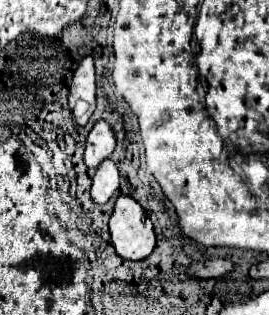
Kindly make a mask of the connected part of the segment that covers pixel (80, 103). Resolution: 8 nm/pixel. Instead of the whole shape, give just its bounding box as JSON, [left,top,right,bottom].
[69,56,95,126]

